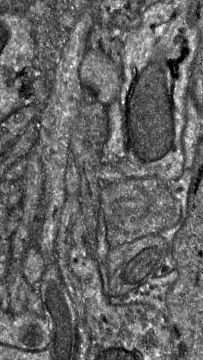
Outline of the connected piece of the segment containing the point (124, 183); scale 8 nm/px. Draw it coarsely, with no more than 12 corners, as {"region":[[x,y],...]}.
{"region":[[156,177],[103,185],[110,248],[159,234],[181,218]]}

